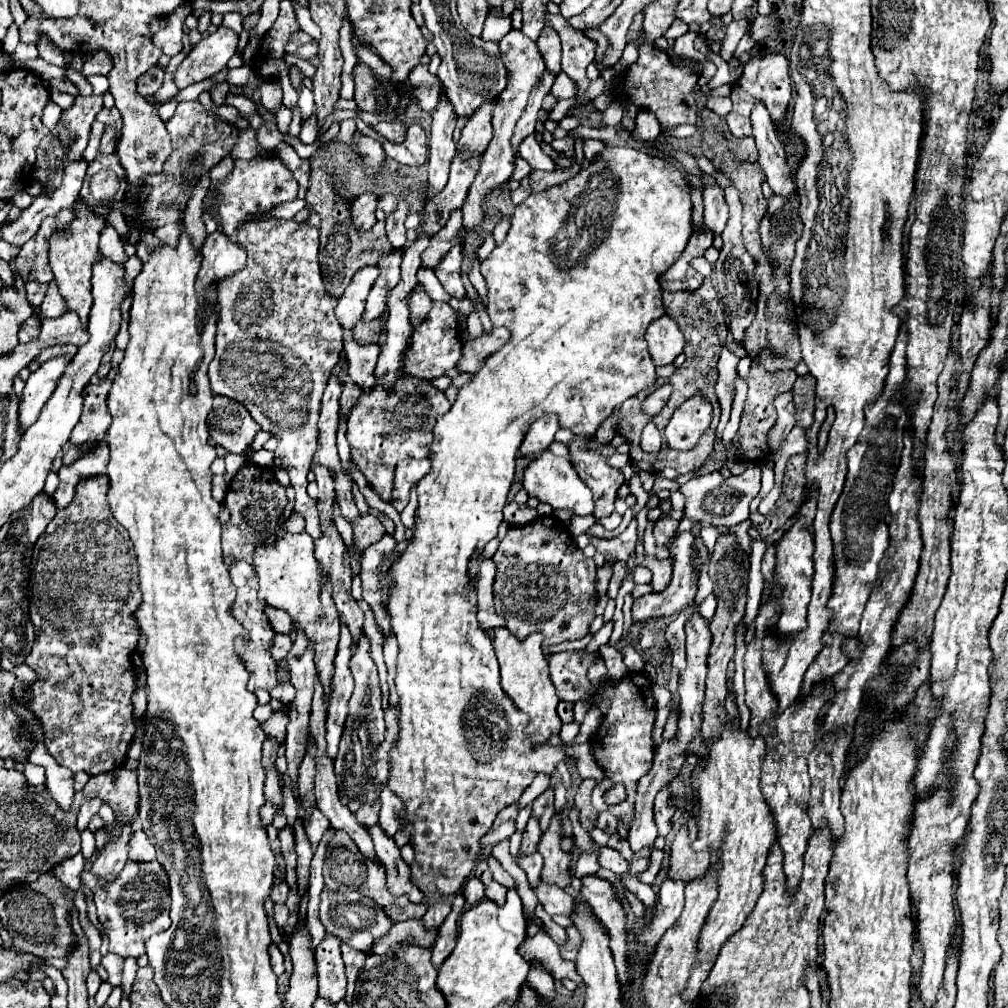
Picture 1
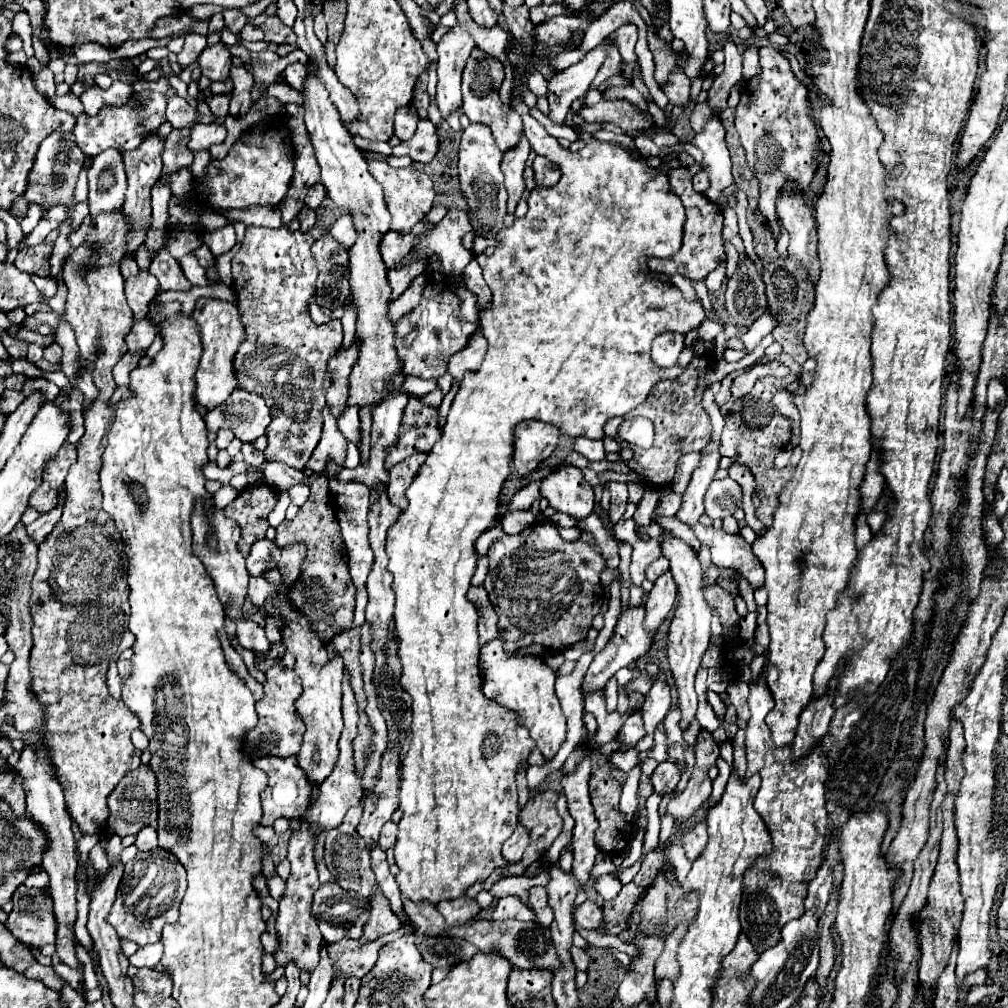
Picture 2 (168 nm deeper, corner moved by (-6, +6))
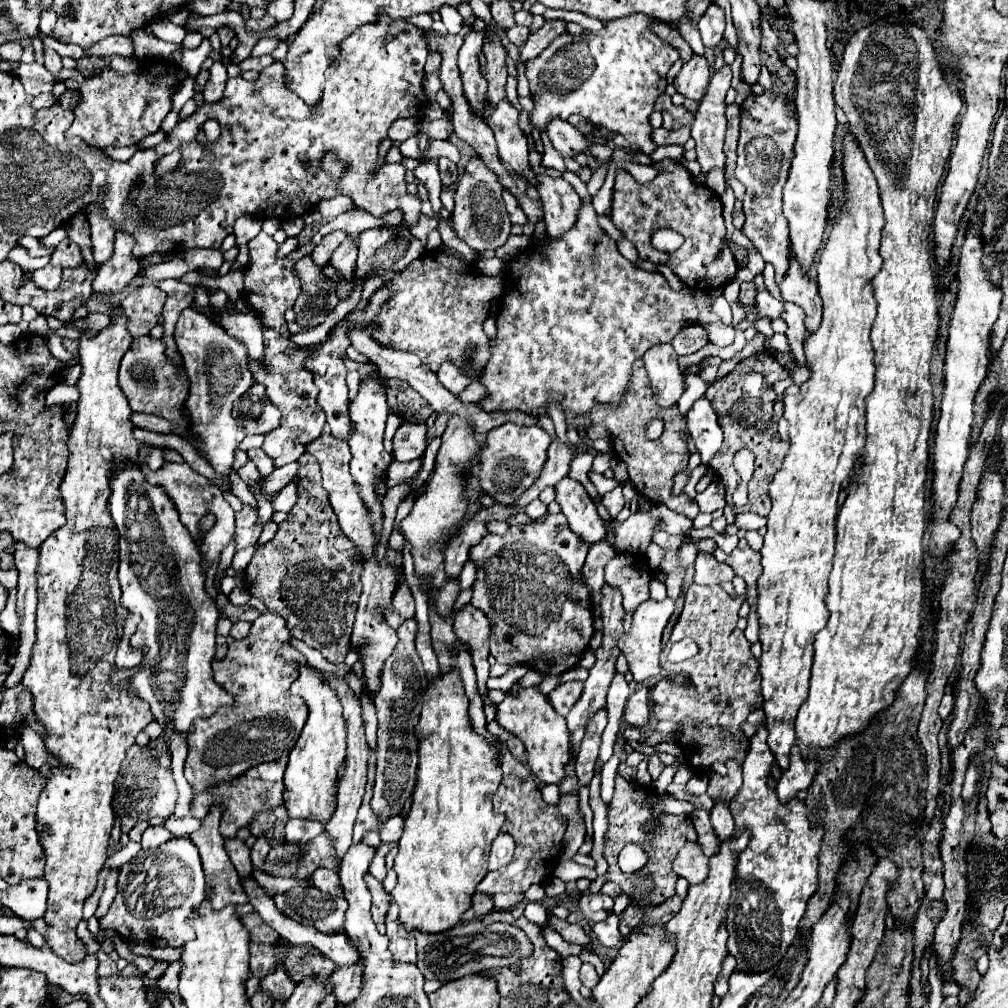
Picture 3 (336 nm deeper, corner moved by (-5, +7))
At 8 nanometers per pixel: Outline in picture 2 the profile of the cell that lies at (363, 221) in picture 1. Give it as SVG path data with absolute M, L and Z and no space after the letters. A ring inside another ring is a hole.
M344 213L340 219L336 219L336 223L330 227L332 237L342 243L344 247L352 247L358 239L358 229L354 225L354 217L350 213Z

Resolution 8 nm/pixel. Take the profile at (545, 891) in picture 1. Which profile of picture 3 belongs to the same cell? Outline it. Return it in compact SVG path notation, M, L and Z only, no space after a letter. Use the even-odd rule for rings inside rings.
M611 914L607 920L599 922L593 926L593 932L595 936L599 938L599 942L607 948L615 948L621 944L623 936L619 934L619 918L615 914Z

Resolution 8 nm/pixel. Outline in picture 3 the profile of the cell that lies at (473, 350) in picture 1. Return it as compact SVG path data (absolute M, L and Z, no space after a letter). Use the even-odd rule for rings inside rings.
M443 364L441 368L439 368L439 372L437 372L437 378L439 378L439 382L449 390L449 392L453 392L455 396L463 390L463 388L467 388L469 384L471 384L471 376L467 376L461 368L455 368L455 364Z

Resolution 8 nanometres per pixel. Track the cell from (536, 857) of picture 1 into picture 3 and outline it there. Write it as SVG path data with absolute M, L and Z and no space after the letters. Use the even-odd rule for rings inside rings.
M587 962L581 966L581 974L579 976L581 976L581 984L587 986L587 988L593 988L599 982L599 976L597 976L595 968L591 964L587 964Z

